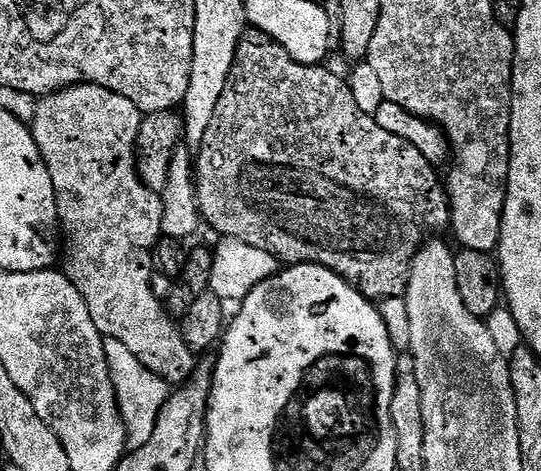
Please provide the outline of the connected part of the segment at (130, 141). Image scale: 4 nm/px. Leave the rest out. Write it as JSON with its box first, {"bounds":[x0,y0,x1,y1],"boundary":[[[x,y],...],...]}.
{"bounds":[31,85,195,387],"boundary":[[[72,85],[69,89],[60,89],[58,93],[48,93],[46,97],[40,98],[37,103],[37,114],[31,122],[33,137],[37,140],[39,151],[45,160],[47,171],[51,175],[51,183],[55,187],[55,199],[57,200],[57,220],[60,232],[63,234],[63,261],[65,266],[63,272],[71,279],[71,283],[83,295],[87,303],[87,311],[91,311],[91,320],[95,327],[101,332],[102,337],[110,341],[123,343],[143,367],[147,367],[156,377],[161,377],[170,386],[176,387],[185,384],[195,368],[195,354],[189,344],[183,339],[180,324],[169,316],[169,310],[159,299],[155,299],[155,291],[151,291],[151,279],[155,272],[153,263],[153,250],[156,249],[158,241],[163,234],[161,224],[163,223],[163,203],[161,194],[156,193],[151,187],[147,187],[141,181],[141,174],[137,171],[137,141],[143,136],[143,114],[123,95],[111,91],[102,85]]]}

